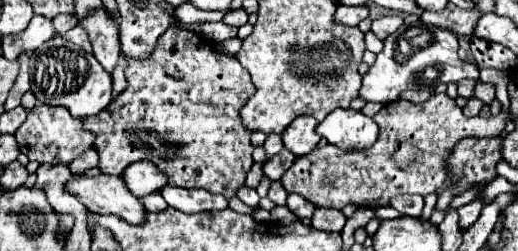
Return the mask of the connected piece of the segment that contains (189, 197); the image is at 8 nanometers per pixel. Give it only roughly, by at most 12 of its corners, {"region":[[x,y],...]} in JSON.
{"region":[[161,188],[163,200],[185,214],[225,210],[229,200],[205,190]]}

